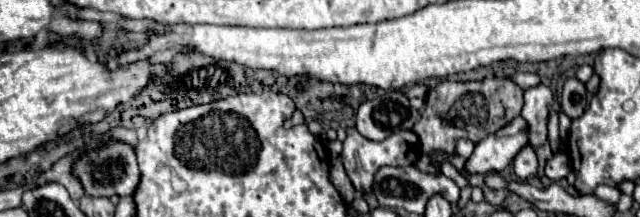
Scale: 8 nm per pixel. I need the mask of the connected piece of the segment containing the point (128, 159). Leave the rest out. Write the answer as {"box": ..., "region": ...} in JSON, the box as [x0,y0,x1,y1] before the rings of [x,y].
{"box":[72,139,140,197],"region":[[[110,139],[102,147],[96,147],[96,149],[84,151],[84,153],[86,153],[84,157],[80,155],[74,161],[72,175],[80,181],[86,195],[90,195],[90,197],[112,197],[112,195],[126,197],[136,191],[140,171],[138,171],[138,161],[136,161],[132,145],[128,145],[124,141]]]}

